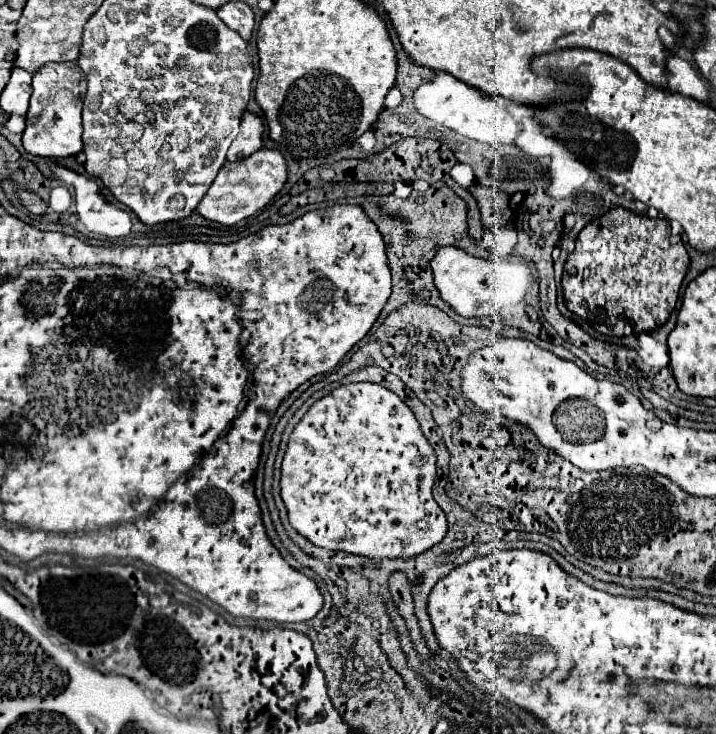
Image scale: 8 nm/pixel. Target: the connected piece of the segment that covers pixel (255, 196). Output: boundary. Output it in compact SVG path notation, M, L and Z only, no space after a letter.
M258 149L244 161L226 163L202 197L202 201L198 203L196 211L208 221L216 221L220 225L236 225L238 221L248 219L262 207L266 207L284 187L286 179L288 167L282 153L278 149Z

